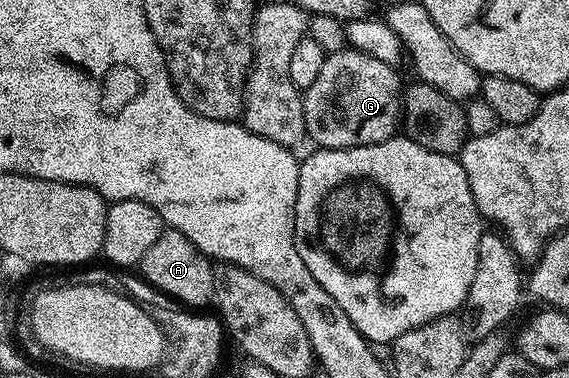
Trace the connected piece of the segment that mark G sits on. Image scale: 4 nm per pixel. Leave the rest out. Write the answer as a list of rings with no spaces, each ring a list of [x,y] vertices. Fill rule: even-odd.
[[[346,49],[326,54],[319,77],[315,77],[315,82],[303,92],[306,136],[310,140],[313,138],[321,149],[366,147],[394,138],[399,131],[403,82],[393,71],[396,71],[394,64],[375,61],[375,57],[362,51]]]

